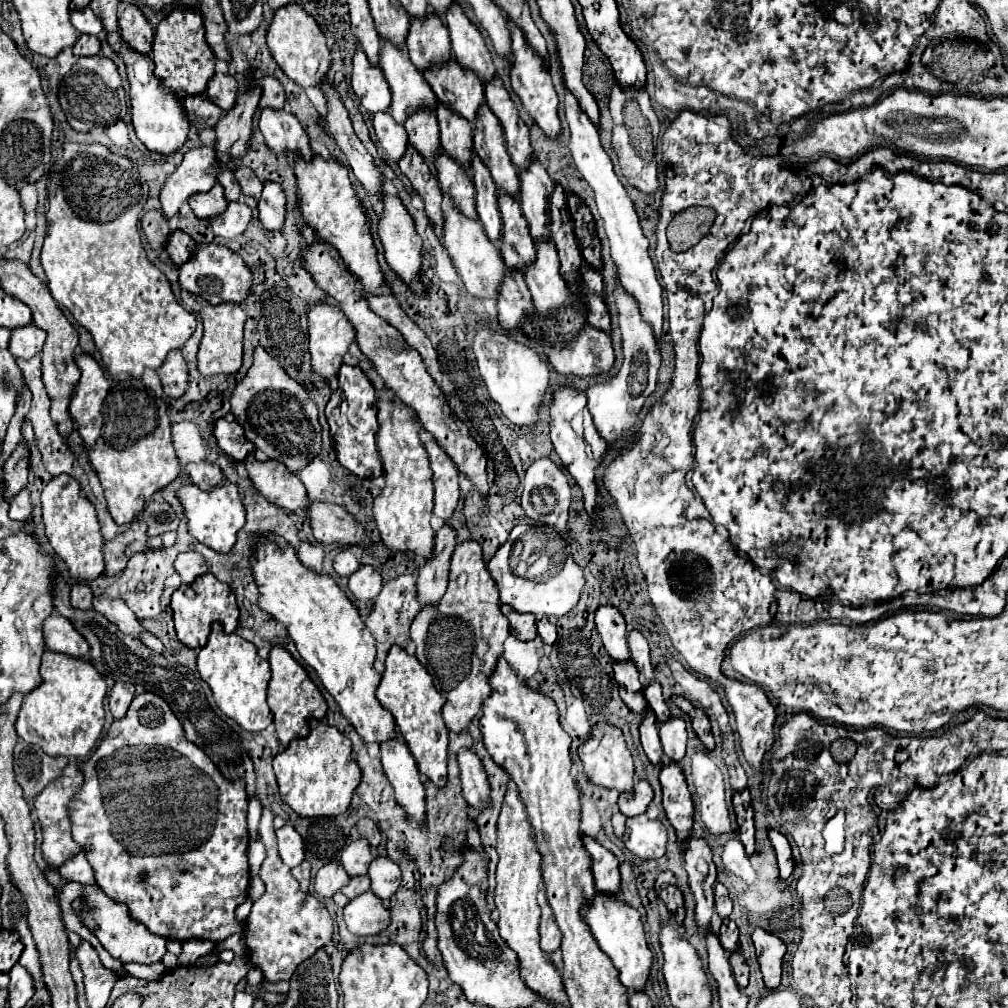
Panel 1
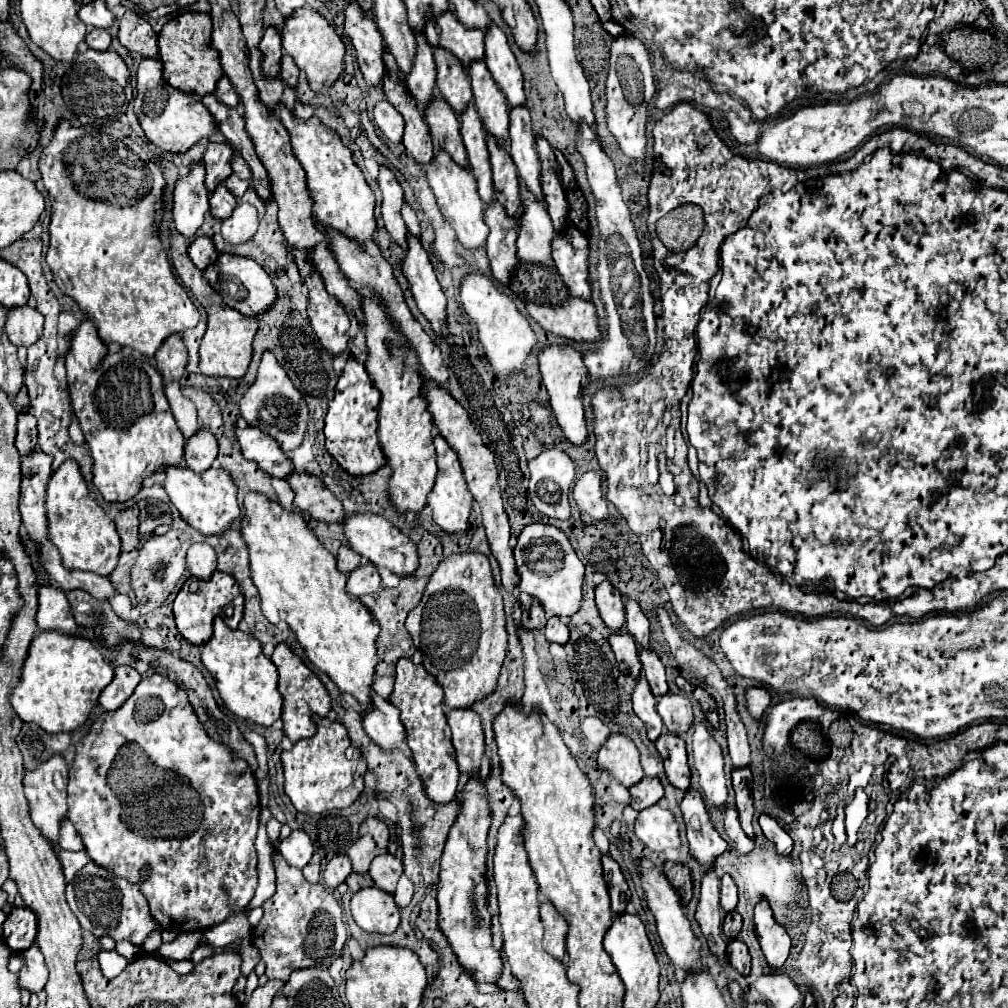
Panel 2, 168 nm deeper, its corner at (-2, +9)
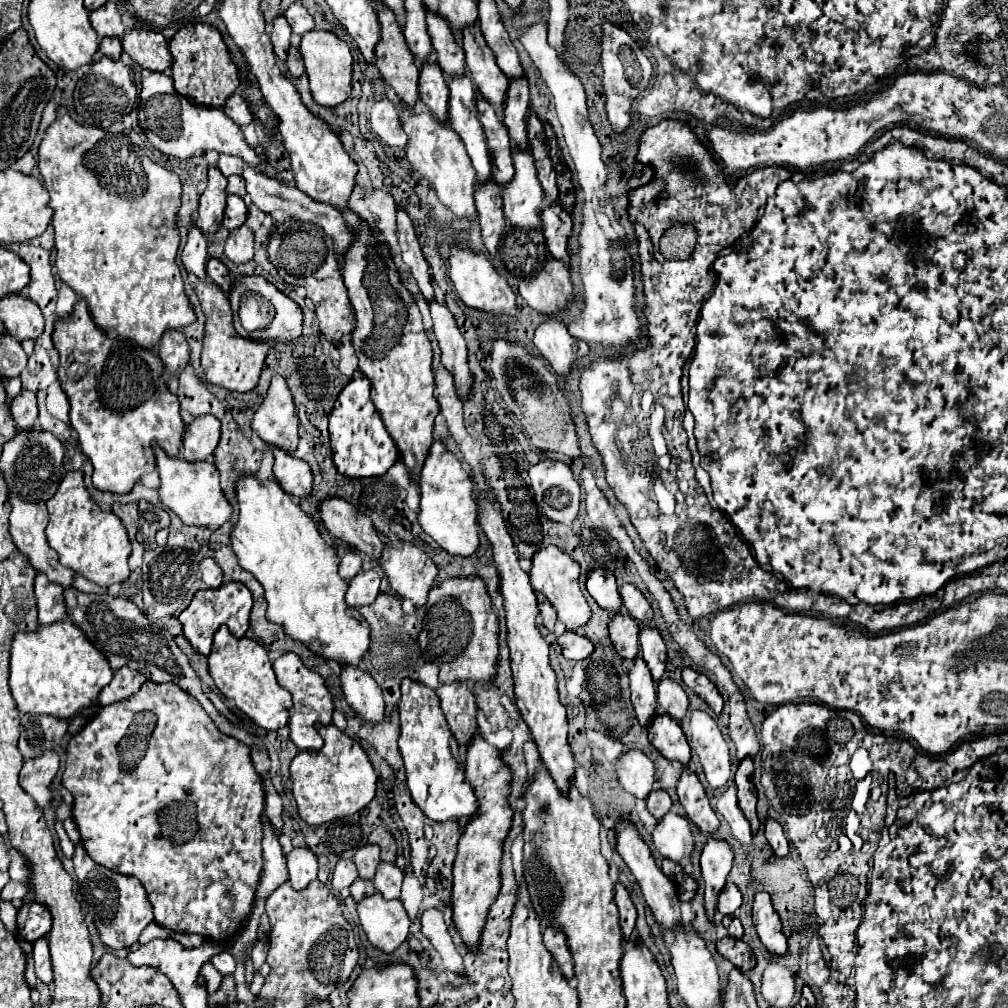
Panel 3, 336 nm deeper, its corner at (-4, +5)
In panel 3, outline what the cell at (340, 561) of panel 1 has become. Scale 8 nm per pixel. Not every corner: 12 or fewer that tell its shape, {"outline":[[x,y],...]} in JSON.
{"outline":[[346,552],[340,576],[352,580],[362,568],[358,552]]}

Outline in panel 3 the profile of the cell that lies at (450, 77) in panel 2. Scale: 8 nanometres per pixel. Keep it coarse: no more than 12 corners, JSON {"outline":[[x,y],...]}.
{"outline":[[426,12],[436,62],[448,76],[466,72],[450,24]]}

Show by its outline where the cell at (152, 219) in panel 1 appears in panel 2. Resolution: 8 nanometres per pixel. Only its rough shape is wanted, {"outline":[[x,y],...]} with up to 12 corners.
{"outline":[[170,230],[170,258],[208,312],[200,372],[242,378],[256,318],[228,308]]}

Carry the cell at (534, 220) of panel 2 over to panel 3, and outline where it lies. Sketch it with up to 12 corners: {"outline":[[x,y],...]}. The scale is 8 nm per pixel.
{"outline":[[512,146],[514,176],[502,188],[516,228],[540,226],[544,192],[528,150]]}

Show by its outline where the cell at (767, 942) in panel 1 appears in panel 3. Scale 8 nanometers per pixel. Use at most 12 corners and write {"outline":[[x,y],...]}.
{"outline":[[756,892],[752,920],[772,954],[788,950],[768,892]]}

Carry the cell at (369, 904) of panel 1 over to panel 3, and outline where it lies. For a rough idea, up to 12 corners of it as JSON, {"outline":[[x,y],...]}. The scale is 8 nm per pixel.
{"outline":[[378,892],[358,902],[372,946],[392,954],[412,920]]}

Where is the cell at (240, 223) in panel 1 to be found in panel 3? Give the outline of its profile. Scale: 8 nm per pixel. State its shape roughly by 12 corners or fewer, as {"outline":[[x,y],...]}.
{"outline":[[248,226],[230,232],[224,246],[236,264],[254,258],[254,234]]}

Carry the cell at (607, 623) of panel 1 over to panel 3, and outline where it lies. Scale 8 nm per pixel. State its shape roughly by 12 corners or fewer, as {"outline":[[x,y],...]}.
{"outline":[[604,568],[590,570],[586,590],[598,606],[620,610],[616,578]]}

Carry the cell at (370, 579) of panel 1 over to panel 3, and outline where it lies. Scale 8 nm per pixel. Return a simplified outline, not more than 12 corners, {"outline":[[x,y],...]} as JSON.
{"outline":[[376,570],[360,572],[348,586],[346,604],[372,604],[380,594]]}

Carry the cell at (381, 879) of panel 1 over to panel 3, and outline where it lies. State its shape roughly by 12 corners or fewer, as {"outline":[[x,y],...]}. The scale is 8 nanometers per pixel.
{"outline":[[380,862],[376,890],[386,898],[400,898],[402,870]]}

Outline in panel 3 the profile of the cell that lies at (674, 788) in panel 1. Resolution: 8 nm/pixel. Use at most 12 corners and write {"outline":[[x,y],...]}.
{"outline":[[656,714],[650,742],[682,766],[690,746],[676,720]]}

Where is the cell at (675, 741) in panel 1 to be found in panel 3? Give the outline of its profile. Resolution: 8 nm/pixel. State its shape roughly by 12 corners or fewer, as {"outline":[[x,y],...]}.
{"outline":[[676,680],[658,682],[658,706],[680,722],[688,696]]}

